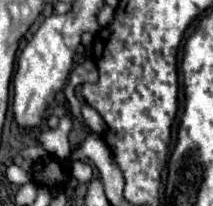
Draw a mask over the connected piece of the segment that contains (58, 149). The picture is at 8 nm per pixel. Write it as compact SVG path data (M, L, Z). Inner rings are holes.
M50 129L50 131L44 131L38 135L40 143L58 159L64 159L70 155L70 143L68 143L68 135L62 133L60 129Z

